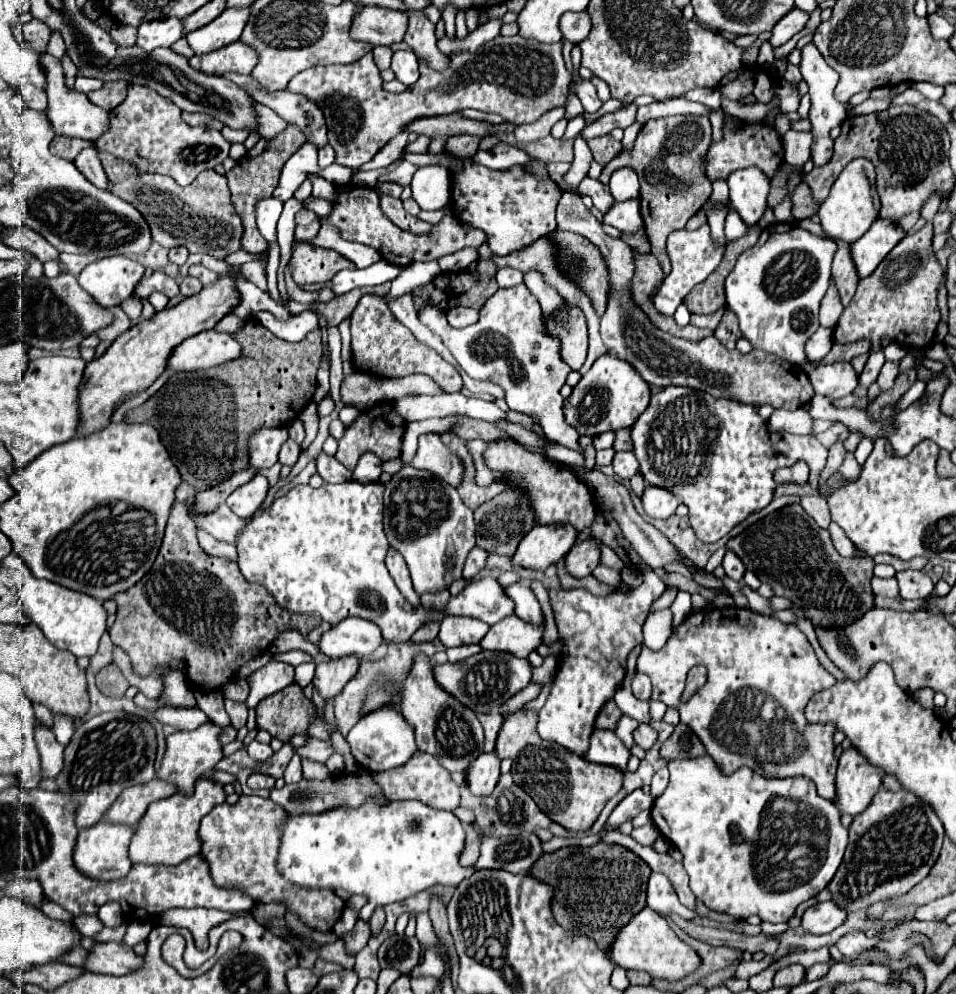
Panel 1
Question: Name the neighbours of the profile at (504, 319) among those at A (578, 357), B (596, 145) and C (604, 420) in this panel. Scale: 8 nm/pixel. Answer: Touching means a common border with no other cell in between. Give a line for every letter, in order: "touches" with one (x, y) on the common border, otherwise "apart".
A: touches (560, 345)
B: apart
C: touches (566, 420)

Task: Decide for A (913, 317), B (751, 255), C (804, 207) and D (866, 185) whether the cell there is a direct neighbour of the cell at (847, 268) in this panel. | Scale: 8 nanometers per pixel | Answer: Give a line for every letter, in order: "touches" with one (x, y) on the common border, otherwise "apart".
A: touches (853, 294)
B: touches (832, 259)
C: apart
D: touches (843, 241)

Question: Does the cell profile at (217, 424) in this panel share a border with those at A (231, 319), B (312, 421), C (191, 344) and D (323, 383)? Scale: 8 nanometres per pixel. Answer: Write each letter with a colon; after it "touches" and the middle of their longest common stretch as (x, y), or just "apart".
A: touches (240, 328)
B: touches (304, 409)
C: touches (217, 364)
D: touches (316, 377)

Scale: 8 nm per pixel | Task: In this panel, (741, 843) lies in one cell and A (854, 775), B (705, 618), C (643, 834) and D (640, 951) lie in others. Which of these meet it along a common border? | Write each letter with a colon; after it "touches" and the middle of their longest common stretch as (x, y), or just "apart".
A: touches (836, 808)
B: touches (748, 768)
C: touches (656, 827)
D: apart

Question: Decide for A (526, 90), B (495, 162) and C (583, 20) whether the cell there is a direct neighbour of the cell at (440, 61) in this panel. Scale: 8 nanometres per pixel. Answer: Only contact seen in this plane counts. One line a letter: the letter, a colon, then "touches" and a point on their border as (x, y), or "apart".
A: touches (433, 68)
B: apart
C: apart

